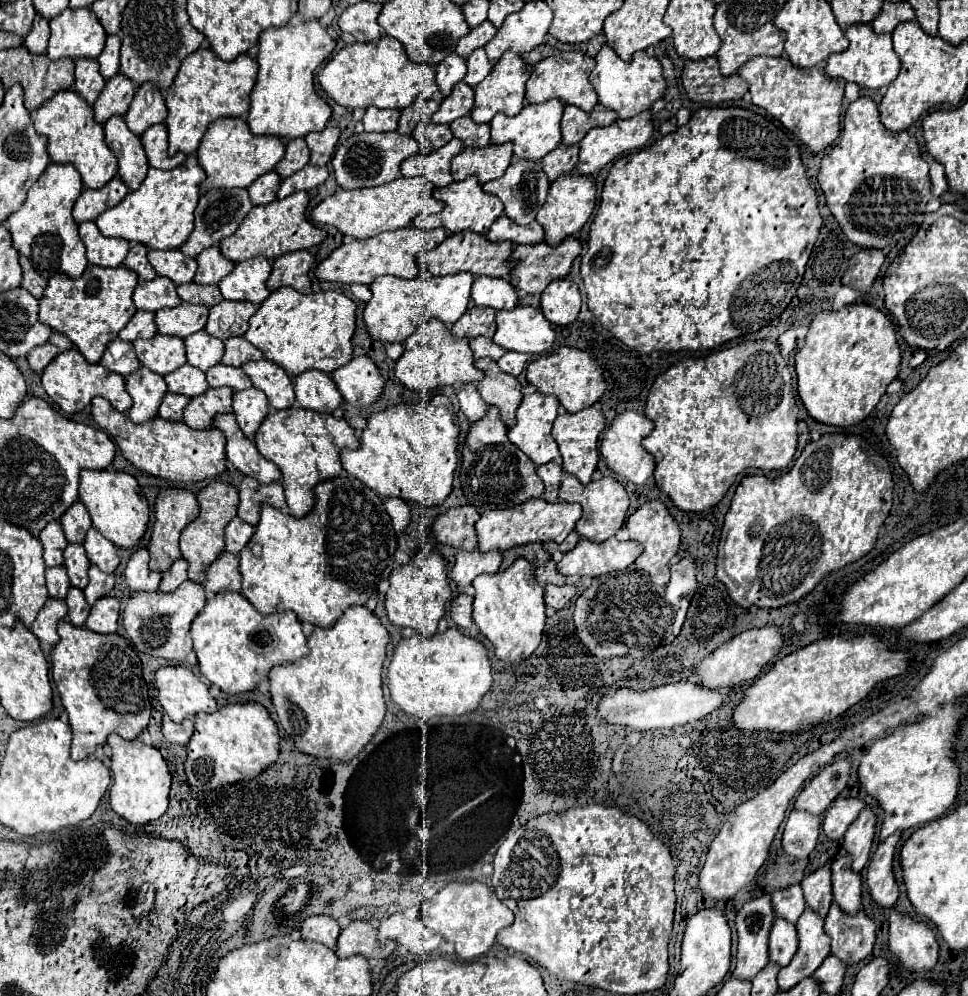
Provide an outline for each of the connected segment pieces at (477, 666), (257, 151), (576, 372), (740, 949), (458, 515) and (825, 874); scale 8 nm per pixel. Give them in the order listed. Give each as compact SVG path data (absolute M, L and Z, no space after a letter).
M449 628L443 634L437 632L431 638L419 634L403 638L395 648L387 678L395 704L399 704L403 712L423 720L433 716L459 716L475 710L493 682L487 648L457 628Z
M223 116L209 124L205 138L197 148L199 164L207 174L205 188L247 188L261 174L273 170L285 154L285 142L279 136L253 136L249 124L239 116Z
M561 346L559 350L551 352L551 354L543 354L541 358L533 360L527 366L527 380L529 380L529 384L533 384L537 388L537 392L557 396L567 412L579 412L591 404L595 404L607 388L601 366L587 352L575 350L569 346Z
M765 894L761 898L749 900L737 914L735 924L739 932L737 946L737 966L733 976L739 980L753 980L755 974L769 964L769 930L775 916L771 910L771 896Z
M471 504L451 508L435 518L433 534L443 544L473 550L477 548L477 532L475 532L477 518L479 518L479 512Z
M823 866L823 868L815 870L813 874L805 876L803 882L801 882L801 888L803 888L803 896L805 896L807 906L813 912L817 912L821 918L825 918L827 912L829 912L829 906L833 902L833 896L831 896L831 868Z

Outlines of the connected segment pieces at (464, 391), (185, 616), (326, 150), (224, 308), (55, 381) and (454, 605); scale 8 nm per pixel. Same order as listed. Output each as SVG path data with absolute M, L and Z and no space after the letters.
M463 384L463 386L459 386L459 390L457 390L457 400L459 400L459 404L461 404L461 412L463 412L471 422L479 420L479 418L485 414L487 404L485 404L485 400L479 396L475 384Z
M189 578L173 592L161 592L161 590L151 592L151 594L133 592L131 598L127 600L127 606L123 612L125 632L139 652L181 662L193 650L191 638L187 634L189 634L191 620L201 612L205 600L207 598L205 598L203 584L197 584Z
M333 122L321 132L309 132L309 136L305 136L305 142L311 150L311 164L317 164L317 166L329 164L339 136L341 136L341 130Z
M221 300L209 308L209 320L205 330L221 340L231 336L243 336L249 328L249 318L257 312L259 304L245 300Z
M71 348L71 350L65 350L61 352L61 356L57 356L41 374L41 382L43 382L43 388L47 392L47 396L57 402L65 412L69 414L75 414L79 410L83 410L93 396L103 396L111 402L111 406L119 412L127 412L133 404L131 396L127 394L125 390L125 382L123 382L123 376L117 376L115 372L109 372L107 368L103 368L101 364L89 364L85 360L85 356L77 350L77 348Z
M459 594L449 604L449 614L451 614L453 622L457 626L461 626L461 628L469 628L473 624L473 618L471 618L471 602L473 602L473 598L469 594Z

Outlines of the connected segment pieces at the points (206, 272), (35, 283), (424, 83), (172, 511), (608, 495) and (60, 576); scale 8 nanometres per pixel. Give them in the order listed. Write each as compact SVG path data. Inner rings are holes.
M207 248L197 256L197 274L195 282L197 284L217 284L221 278L225 278L233 270L233 262L221 254L219 248Z
M21 256L21 268L23 268L21 288L29 290L35 298L41 298L41 294L47 286L47 278L43 278L39 272L35 272L35 268L29 264L29 260L25 260L25 256Z
M381 36L377 42L355 42L339 50L317 74L319 86L345 108L397 108L403 110L413 100L439 94L435 72L425 64L413 64L399 40Z
M167 488L163 492L159 492L157 500L155 500L155 522L153 522L153 530L151 530L151 540L149 540L149 568L163 572L167 570L173 560L181 558L181 550L179 550L179 534L181 530L197 516L197 500L195 494L191 490L185 488Z
M569 474L561 482L559 500L577 502L583 506L583 516L575 524L575 532L581 538L589 538L591 542L603 542L603 540L615 536L615 532L621 528L621 524L627 516L627 508L629 508L629 496L627 496L625 488L615 478L609 478L609 476L603 476L599 480L591 480L589 484L581 484L575 476Z
M65 566L61 568L47 568L45 570L45 578L47 578L47 590L51 598L65 598L67 590L71 586L69 578L67 578L67 570Z

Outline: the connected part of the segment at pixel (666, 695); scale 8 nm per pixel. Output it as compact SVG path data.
M679 680L675 684L665 684L649 690L635 688L617 688L611 694L605 694L597 704L597 718L625 726L629 730L651 730L651 728L673 728L699 718L705 718L709 712L717 710L723 704L725 696L715 690L705 690L691 680Z

